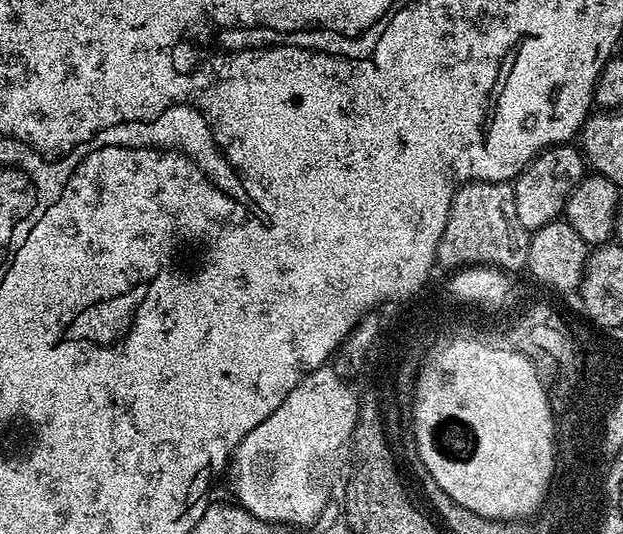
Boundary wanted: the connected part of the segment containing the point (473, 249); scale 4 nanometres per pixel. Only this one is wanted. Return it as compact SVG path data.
M470 180L460 185L446 218L446 230L442 230L442 238L438 242L437 265L464 268L467 264L493 264L508 272L523 269L528 262L530 229L522 226L518 219L518 209L514 206L515 193L515 187L508 182Z

